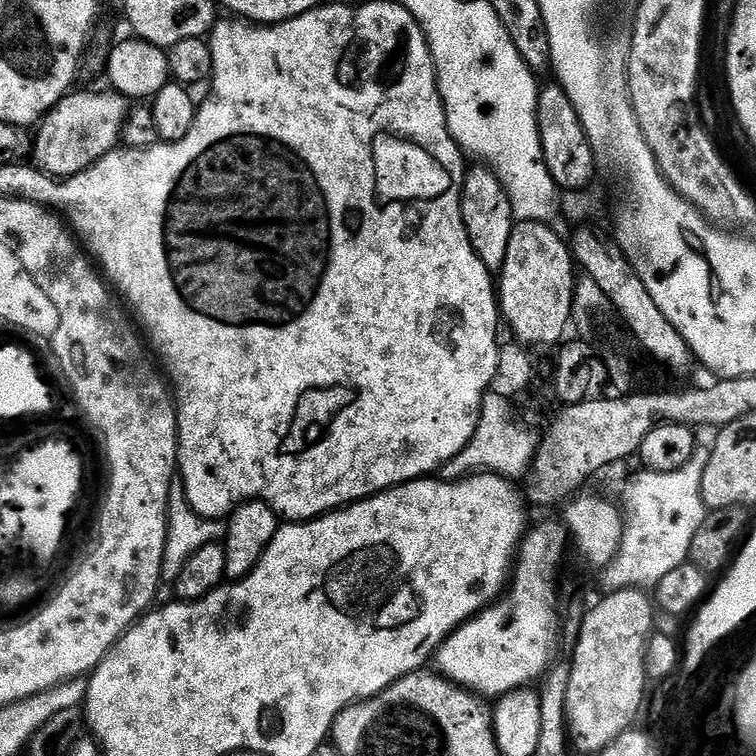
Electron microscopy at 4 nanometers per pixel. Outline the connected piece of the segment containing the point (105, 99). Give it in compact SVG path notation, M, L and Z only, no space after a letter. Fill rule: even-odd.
M76 90L63 96L39 121L35 167L53 178L67 178L86 170L91 164L97 164L106 153L117 151L122 140L121 129L129 113L129 101L111 90Z

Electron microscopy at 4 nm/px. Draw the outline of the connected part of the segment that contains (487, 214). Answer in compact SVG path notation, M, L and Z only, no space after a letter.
M469 167L464 173L464 193L460 195L462 222L466 226L468 241L474 246L478 258L489 272L496 274L506 262L506 246L510 246L514 217L506 190L491 167L476 167L480 168Z

